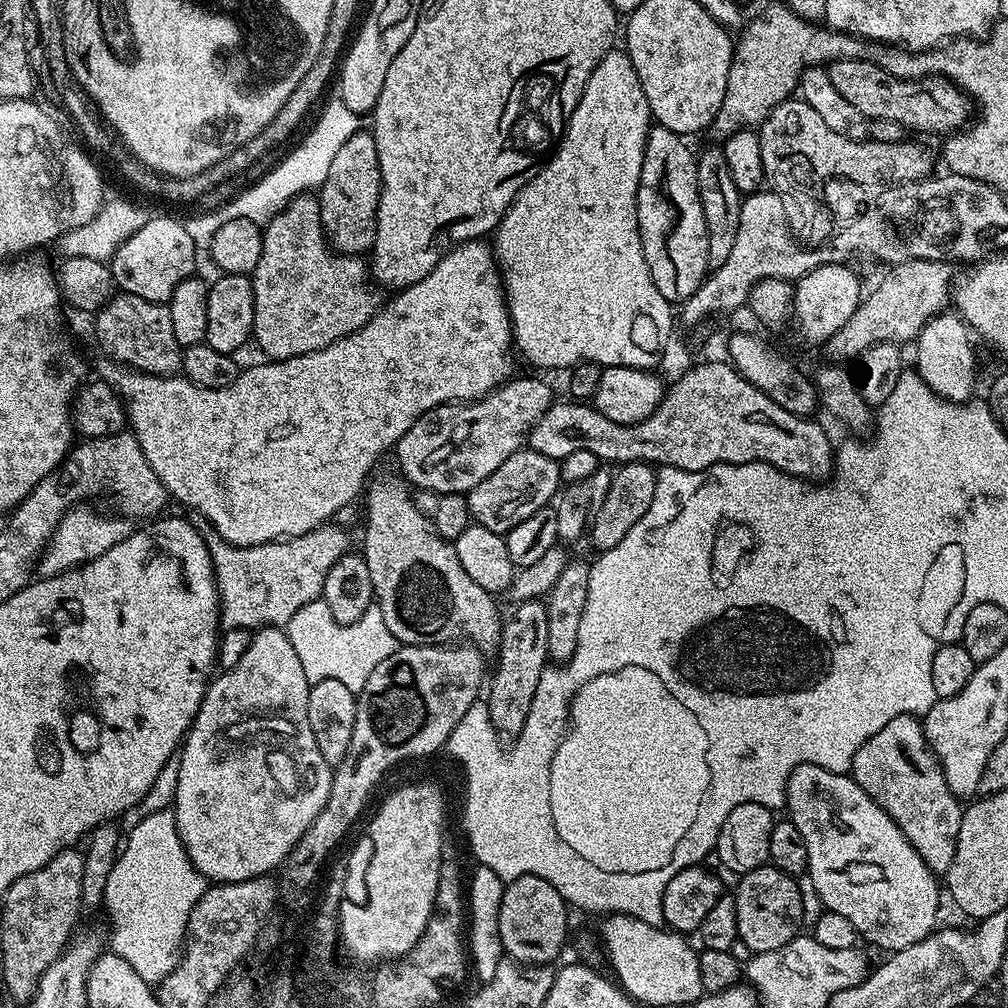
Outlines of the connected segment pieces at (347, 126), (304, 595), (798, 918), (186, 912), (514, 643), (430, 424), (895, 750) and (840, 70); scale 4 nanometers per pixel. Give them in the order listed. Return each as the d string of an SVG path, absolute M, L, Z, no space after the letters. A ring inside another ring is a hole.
M332 98L332 101L326 104L319 109L321 112L316 125L308 133L307 131L303 133L304 141L281 164L274 165L257 184L252 184L245 192L238 193L229 204L224 204L213 212L200 212L197 216L186 220L188 233L196 249L211 249L218 226L230 222L230 218L250 218L256 224L263 226L296 197L311 193L326 182L326 174L330 174L330 162L334 162L338 150L362 128L361 113L350 110L346 102Z
M200 512L193 513L191 522L207 542L215 570L216 590L220 600L220 628L225 630L246 630L263 627L283 627L302 608L323 595L326 574L338 558L347 553L352 544L349 533L334 524L320 525L304 535L287 537L281 541L262 543L254 547L238 547L226 542L212 529L212 523Z
M771 866L755 868L754 870L743 873L739 877L739 880L740 885L734 889L736 909L738 910L738 937L749 946L749 953L773 952L782 946L786 946L786 942L794 939L801 931L800 926L802 927L805 923L802 895L799 894L797 881L782 870Z
M167 810L149 816L141 815L138 820L132 828L132 833L127 833L126 850L117 856L114 870L110 870L102 908L103 911L108 911L108 916L112 919L111 951L126 958L126 962L134 966L138 978L156 986L170 974L170 970L174 970L174 966L180 961L180 953L188 934L188 919L210 884L190 862L184 845L180 843L175 811Z
M528 600L524 604L515 605L511 610L512 617L503 621L500 630L496 673L493 676L491 673L490 683L486 688L488 717L504 738L515 738L522 730L530 714L530 706L534 702L534 694L538 690L544 669L550 664L546 642L546 603Z
M519 376L478 400L440 404L424 412L394 449L403 479L417 489L467 494L482 478L494 474L510 454L525 447L529 432L554 403L554 396L546 381Z
M899 716L886 722L878 734L866 738L852 755L850 775L890 814L902 834L906 834L910 846L922 854L922 862L926 862L932 872L947 874L950 862L954 862L964 808L953 796L940 763L926 742L923 723L915 716Z
M836 60L827 65L832 85L867 120L892 121L906 130L949 135L969 121L972 102L967 93L943 77L899 80L868 60Z

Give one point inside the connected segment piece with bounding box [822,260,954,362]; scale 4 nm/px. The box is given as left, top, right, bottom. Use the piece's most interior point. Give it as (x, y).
(912, 293)

